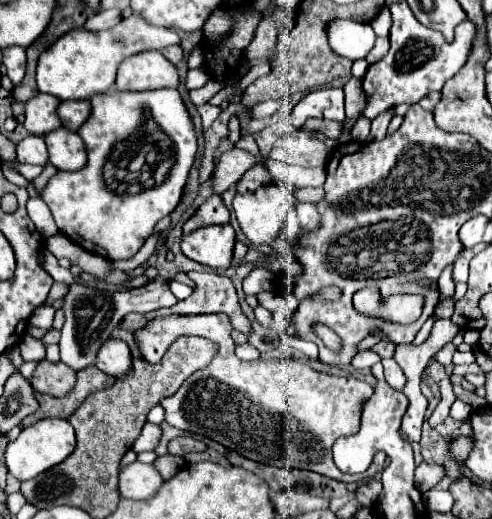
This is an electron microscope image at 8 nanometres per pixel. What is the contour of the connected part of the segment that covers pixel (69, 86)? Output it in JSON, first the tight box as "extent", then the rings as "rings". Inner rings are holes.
{"extent":[36,16,180,100],"rings":[[[130,16],[128,20],[122,20],[114,28],[102,32],[88,32],[84,28],[76,28],[58,38],[50,48],[40,54],[36,66],[38,90],[52,94],[60,100],[90,100],[96,94],[112,90],[116,70],[128,56],[178,44],[180,36],[174,30],[150,26],[140,16]]]}

